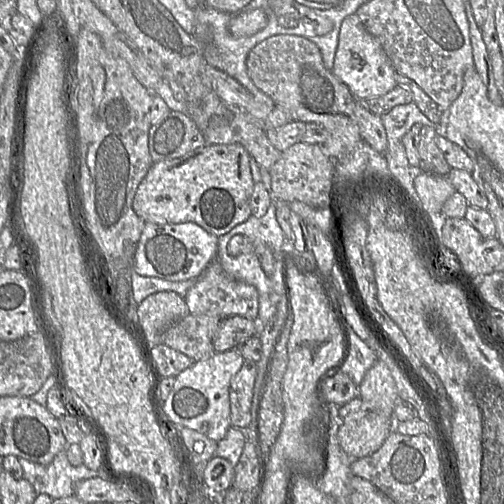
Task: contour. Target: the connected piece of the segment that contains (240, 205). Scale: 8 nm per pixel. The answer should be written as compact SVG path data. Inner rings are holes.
M234 143L205 145L180 158L155 162L137 188L132 202L133 210L146 223L193 222L217 237L225 235L252 216L249 200L255 182L252 177L250 160L251 156L246 148Z

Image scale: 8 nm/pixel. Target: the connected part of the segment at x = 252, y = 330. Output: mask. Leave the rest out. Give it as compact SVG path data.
M240 315L224 318L213 340L213 351L231 350L254 335L258 336L258 324L255 320Z

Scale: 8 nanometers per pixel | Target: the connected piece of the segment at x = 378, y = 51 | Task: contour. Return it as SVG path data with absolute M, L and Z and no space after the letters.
M356 14L347 16L341 24L332 72L347 85L358 101L384 95L397 85L396 71L389 57L380 42L365 29Z

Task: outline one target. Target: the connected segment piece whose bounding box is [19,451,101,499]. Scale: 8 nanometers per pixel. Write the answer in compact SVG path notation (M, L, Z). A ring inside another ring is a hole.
M65 451L59 452L48 465L20 458L24 478L38 494L47 494L53 499L75 495L76 483L97 477L101 472L82 465L73 465Z

